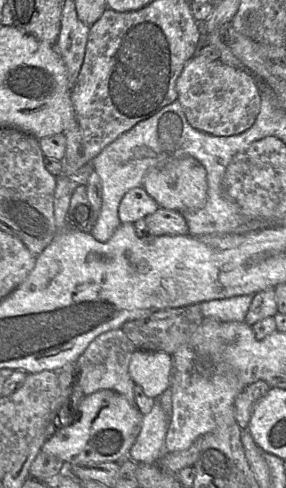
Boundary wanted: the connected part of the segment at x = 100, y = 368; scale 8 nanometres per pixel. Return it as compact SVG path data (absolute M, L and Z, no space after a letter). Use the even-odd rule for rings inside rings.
M121 328L110 330L96 337L75 362L77 383L85 395L100 390L112 390L124 396L130 403L135 404L135 383L129 374L129 364L135 346Z

